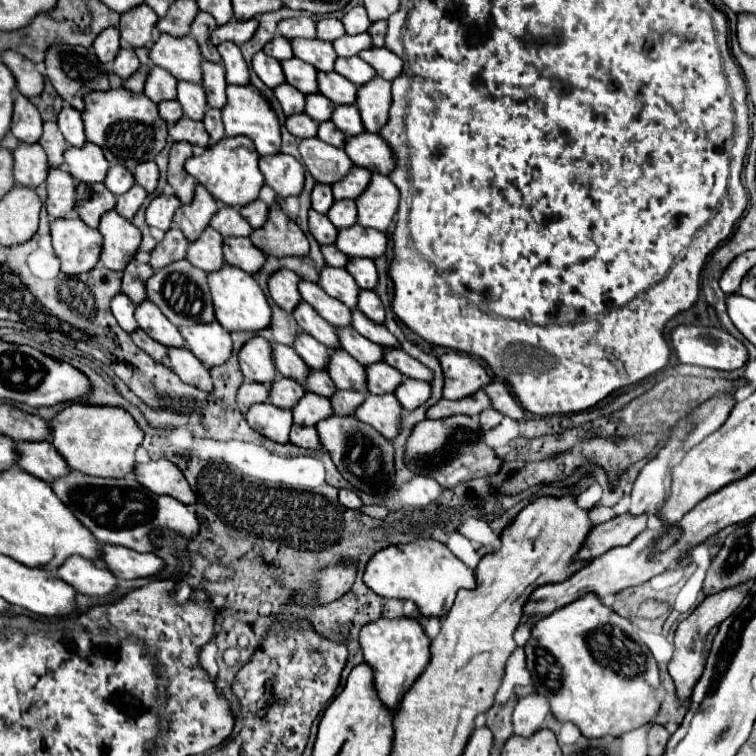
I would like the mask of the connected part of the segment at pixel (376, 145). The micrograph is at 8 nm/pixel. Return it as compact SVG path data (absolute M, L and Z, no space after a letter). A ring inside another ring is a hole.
M361 132L347 138L345 152L353 164L363 166L369 172L389 174L389 166L393 166L393 158L389 158L389 146L385 146L381 136L373 132Z

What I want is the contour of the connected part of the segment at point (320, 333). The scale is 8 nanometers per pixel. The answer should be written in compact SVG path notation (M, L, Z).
M299 302L297 308L293 310L293 316L295 316L297 324L303 328L303 332L311 334L313 338L317 338L327 348L337 348L337 336L333 334L333 326L329 326L329 322L325 322L313 310L313 306L309 306L307 302Z

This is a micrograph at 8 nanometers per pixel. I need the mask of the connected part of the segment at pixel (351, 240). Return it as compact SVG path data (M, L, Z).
M355 224L355 226L339 230L335 246L349 258L359 256L359 258L375 260L385 254L387 236L385 236L385 232L379 232L375 228L363 228L363 226Z

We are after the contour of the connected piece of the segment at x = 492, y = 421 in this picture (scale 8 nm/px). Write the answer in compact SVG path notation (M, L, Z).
M489 408L489 410L483 410L483 412L481 412L477 418L479 418L479 426L481 426L481 430L485 432L485 430L491 430L491 428L495 428L495 426L501 422L503 414L499 414L497 410Z

